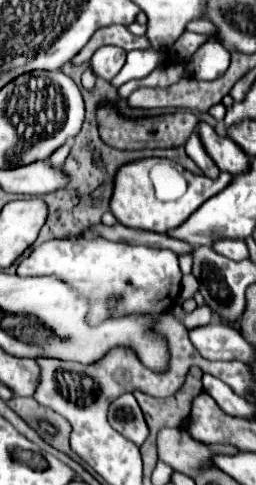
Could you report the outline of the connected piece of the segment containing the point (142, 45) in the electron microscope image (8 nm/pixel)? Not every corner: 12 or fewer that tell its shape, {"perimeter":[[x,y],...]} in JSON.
{"perimeter":[[124,25],[98,29],[70,65],[90,61],[104,45],[124,51],[152,49],[148,37],[132,35]]}

